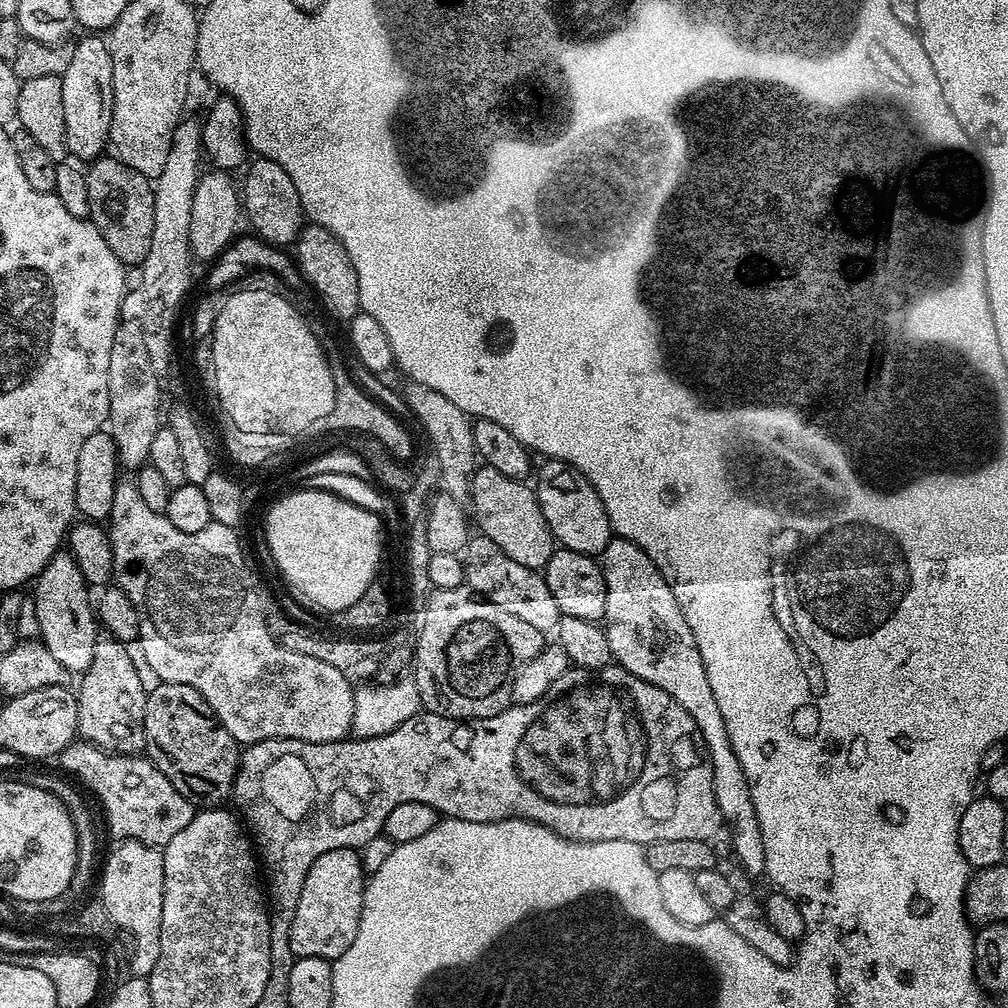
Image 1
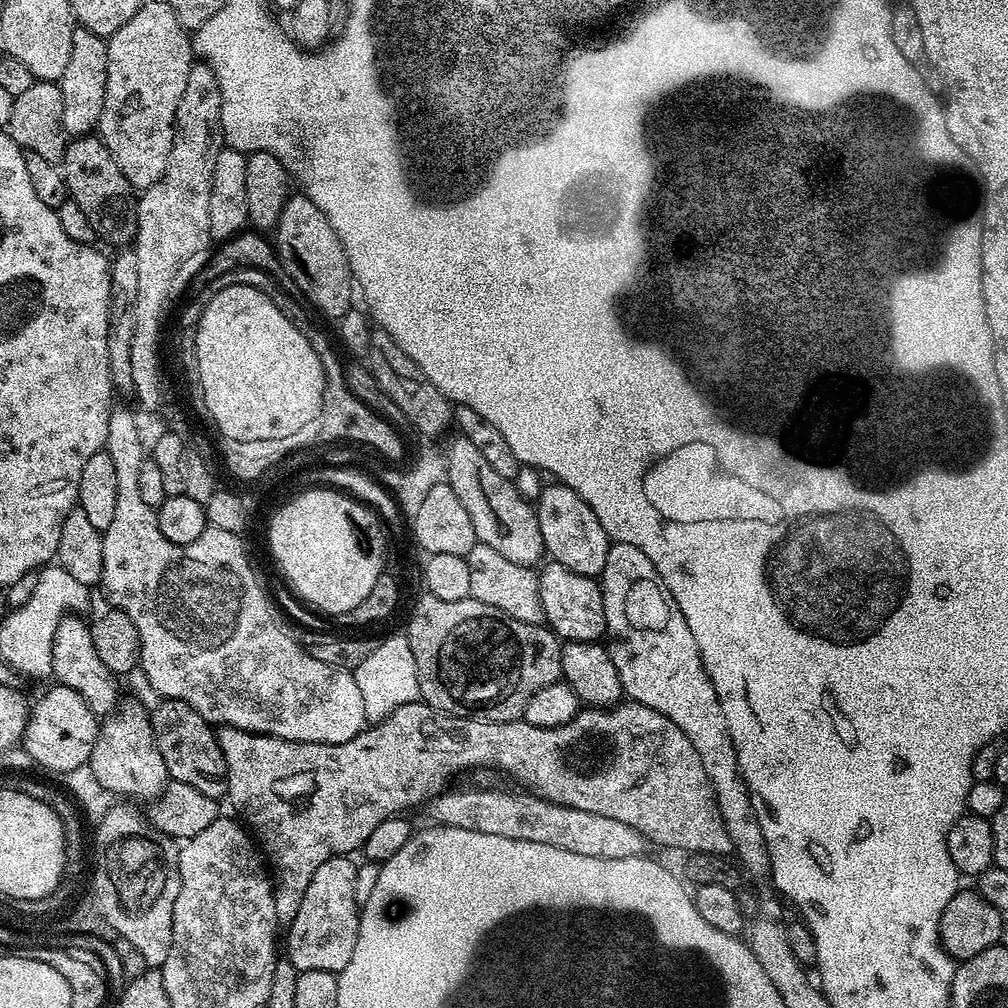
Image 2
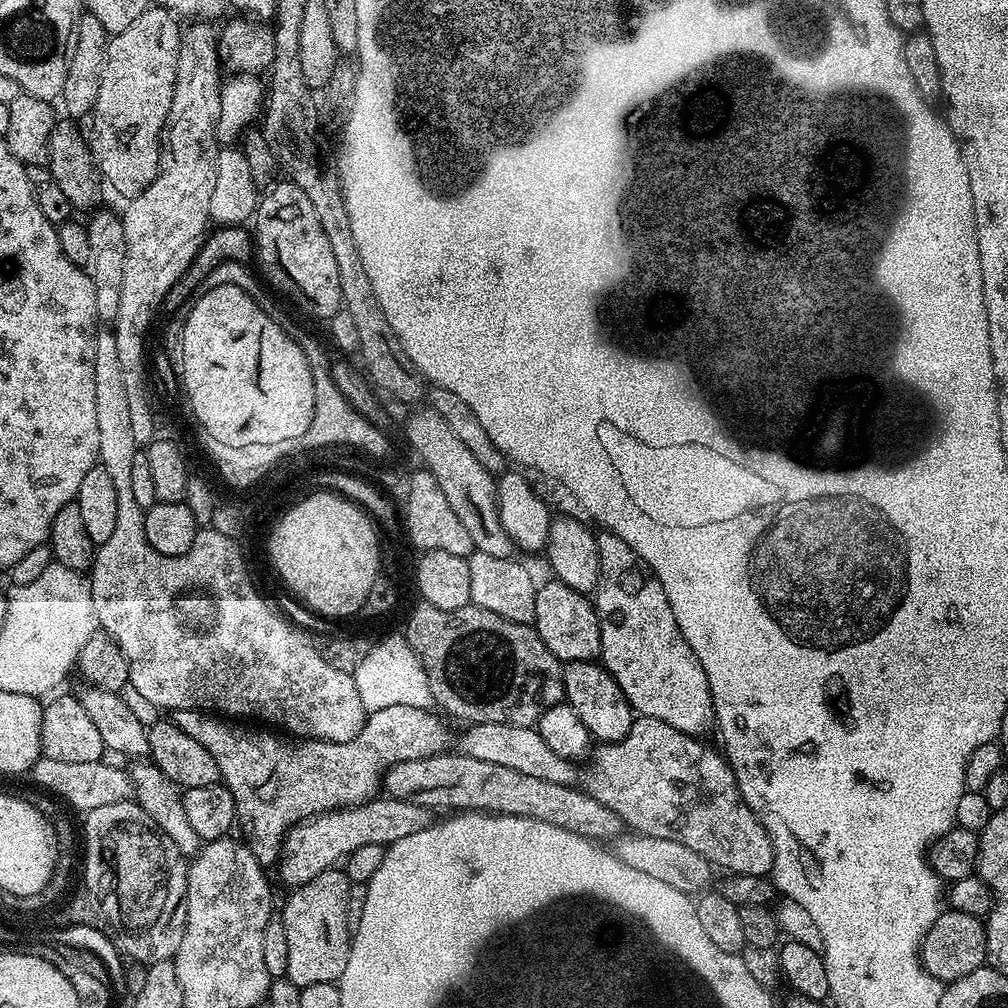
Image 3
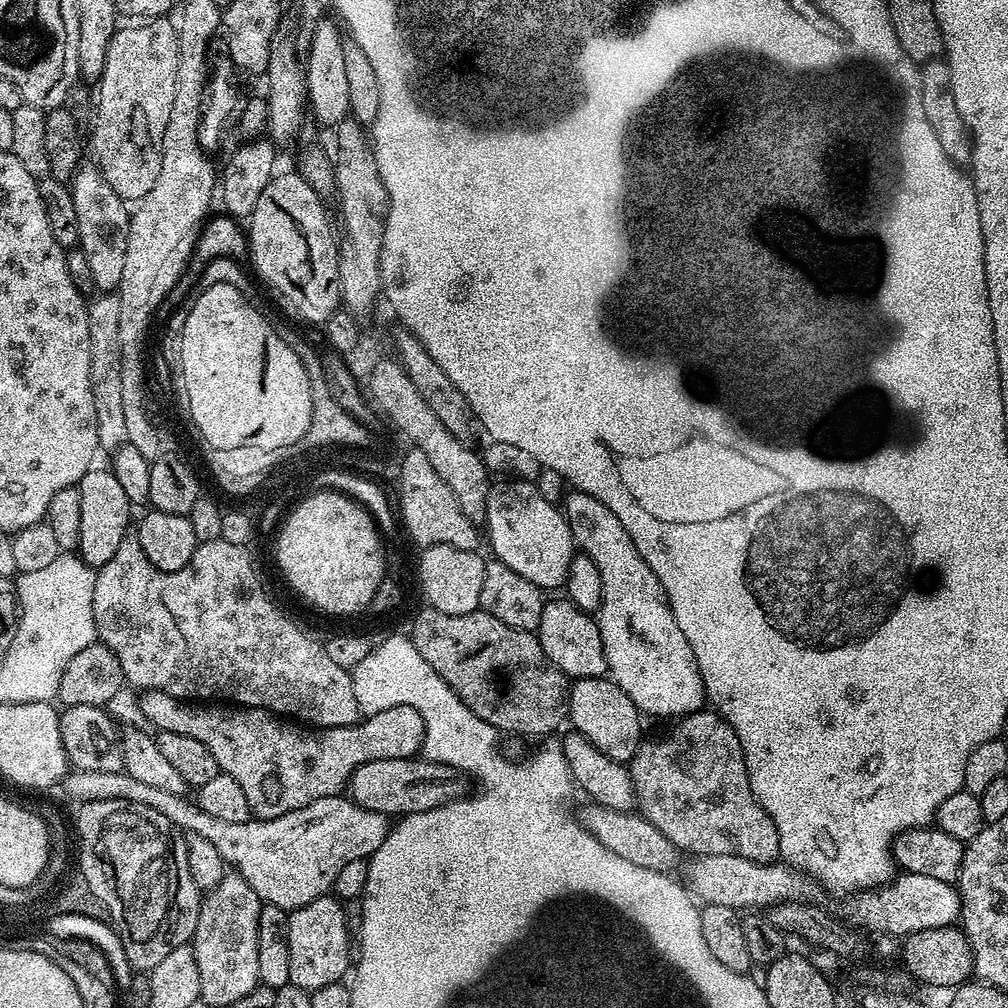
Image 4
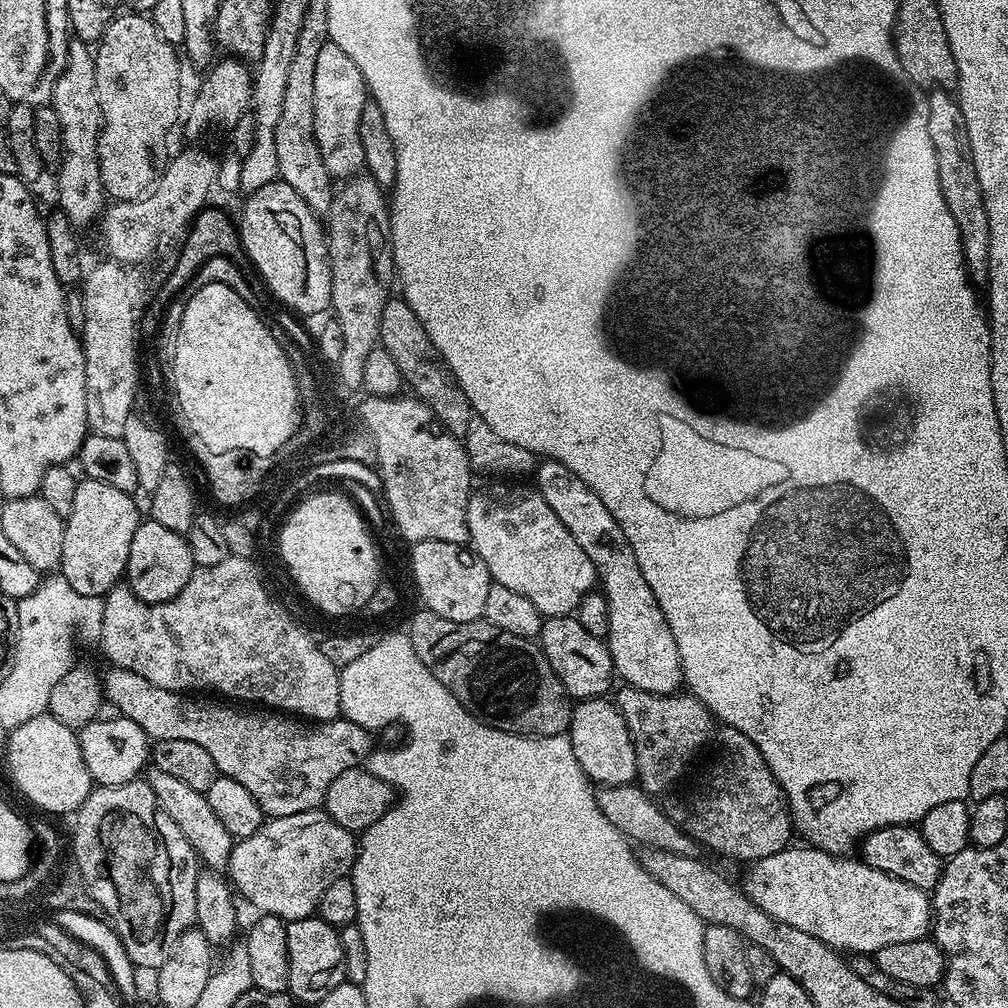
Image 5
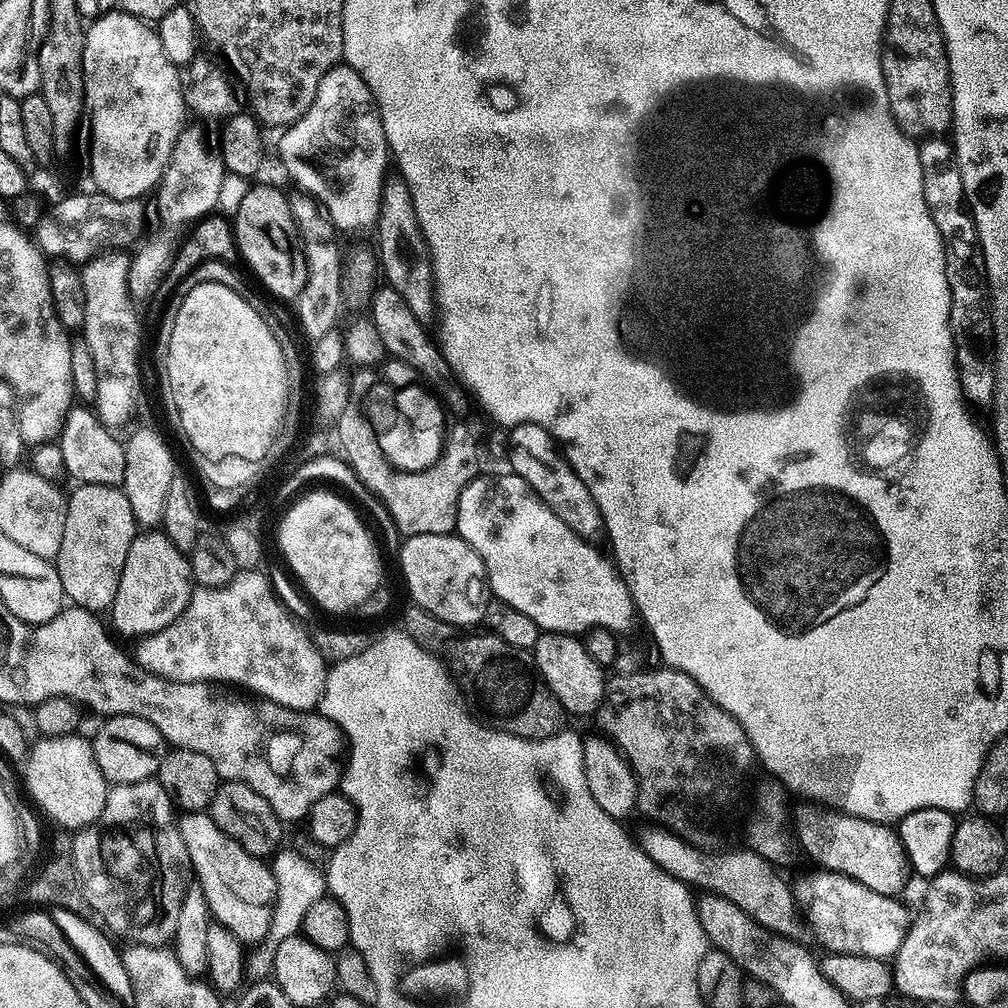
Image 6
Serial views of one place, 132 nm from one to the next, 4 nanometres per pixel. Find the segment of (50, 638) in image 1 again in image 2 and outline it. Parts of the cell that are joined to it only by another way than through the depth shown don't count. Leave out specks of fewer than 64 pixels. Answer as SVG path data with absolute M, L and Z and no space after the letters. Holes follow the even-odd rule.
M69 614L58 622L58 630L54 630L54 644L52 646L52 676L59 683L82 696L82 702L90 706L90 710L97 718L103 718L116 710L122 693L116 689L117 677L102 666L98 652L94 650L92 630L87 623L80 621L81 617Z

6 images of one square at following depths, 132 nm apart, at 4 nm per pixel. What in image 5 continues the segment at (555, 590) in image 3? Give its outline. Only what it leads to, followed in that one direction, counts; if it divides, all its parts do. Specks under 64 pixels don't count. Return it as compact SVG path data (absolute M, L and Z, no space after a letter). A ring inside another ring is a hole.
M575 615L547 617L540 631L538 643L540 649L546 654L554 674L558 674L562 686L568 691L573 701L592 700L595 696L607 697L609 695L608 687L611 686L612 680L614 681L614 669L608 645L601 637L588 633L582 627L582 622L576 620Z

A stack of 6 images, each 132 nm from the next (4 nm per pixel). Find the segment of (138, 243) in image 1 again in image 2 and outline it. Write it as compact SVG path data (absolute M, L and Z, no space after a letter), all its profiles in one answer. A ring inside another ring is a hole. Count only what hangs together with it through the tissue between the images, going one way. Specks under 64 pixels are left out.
M89 134L69 139L64 146L64 158L58 167L64 173L68 199L78 204L86 214L97 237L108 244L131 245L136 239L136 201L132 183L118 170L118 162L110 154L99 135Z

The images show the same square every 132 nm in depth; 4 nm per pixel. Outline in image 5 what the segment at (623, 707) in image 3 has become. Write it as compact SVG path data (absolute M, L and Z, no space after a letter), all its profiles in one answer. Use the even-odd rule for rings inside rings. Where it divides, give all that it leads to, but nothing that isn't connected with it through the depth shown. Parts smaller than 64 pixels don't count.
M602 696L579 701L573 707L566 733L572 740L574 758L578 758L578 766L582 766L593 785L609 788L616 788L619 784L630 784L637 779L636 755L630 730L622 714L613 708L613 701Z

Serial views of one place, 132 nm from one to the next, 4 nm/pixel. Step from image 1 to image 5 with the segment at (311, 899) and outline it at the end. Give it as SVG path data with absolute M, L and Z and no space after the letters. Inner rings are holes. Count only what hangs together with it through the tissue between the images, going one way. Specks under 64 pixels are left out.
M318 914L301 920L287 921L286 949L289 950L289 984L287 991L293 1001L300 1000L308 1006L314 1006L334 986L345 983L345 965L343 944L340 933L333 924L328 924Z

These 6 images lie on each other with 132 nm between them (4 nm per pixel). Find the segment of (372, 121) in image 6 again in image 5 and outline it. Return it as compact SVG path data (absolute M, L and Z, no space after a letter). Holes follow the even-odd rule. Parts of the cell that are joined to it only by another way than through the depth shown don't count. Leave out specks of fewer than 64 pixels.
M324 44L314 62L314 134L322 162L326 162L326 170L334 178L351 178L364 168L359 126L362 110L369 103L364 76L354 66L354 58L342 46Z

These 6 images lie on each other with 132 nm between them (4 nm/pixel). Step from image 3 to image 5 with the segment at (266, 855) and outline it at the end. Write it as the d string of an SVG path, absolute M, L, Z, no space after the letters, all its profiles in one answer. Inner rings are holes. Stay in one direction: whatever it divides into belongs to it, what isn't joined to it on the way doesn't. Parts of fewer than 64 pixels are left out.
M125 668L109 669L102 676L104 694L119 715L138 722L149 741L182 738L204 747L214 758L217 773L242 782L268 818L320 808L330 782L342 770L363 765L374 748L369 729L343 718L309 722L256 706L233 706L220 698L162 690Z

